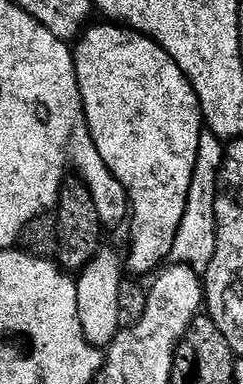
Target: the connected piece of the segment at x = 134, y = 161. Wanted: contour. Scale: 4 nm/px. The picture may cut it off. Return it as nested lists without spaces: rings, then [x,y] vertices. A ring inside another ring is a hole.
[[[93,23],[85,28],[80,39],[75,41],[78,86],[84,103],[88,133],[94,138],[98,154],[102,154],[102,162],[106,162],[110,174],[122,182],[128,195],[132,249],[128,256],[126,254],[127,271],[133,277],[144,278],[147,272],[155,273],[169,259],[174,248],[175,238],[178,237],[186,213],[200,136],[205,131],[204,116],[200,112],[194,86],[190,86],[178,62],[174,62],[174,58],[170,58],[162,46],[123,23],[102,23]]]

